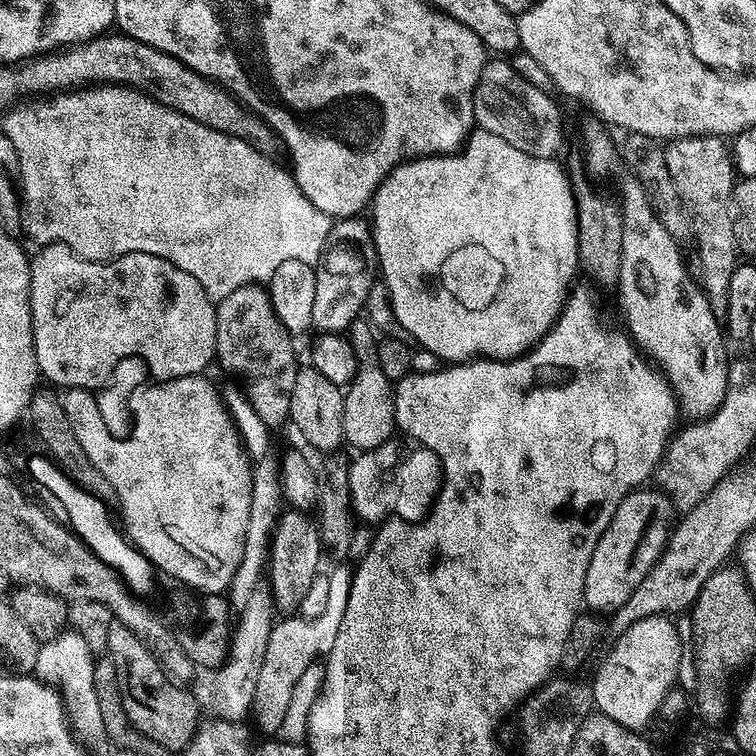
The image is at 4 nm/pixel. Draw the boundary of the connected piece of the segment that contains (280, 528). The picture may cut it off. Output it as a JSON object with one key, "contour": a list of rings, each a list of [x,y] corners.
{"contour":[[[285,511],[279,517],[270,543],[270,564],[272,560],[270,587],[276,611],[280,614],[299,613],[302,598],[306,598],[306,590],[310,590],[310,586],[321,571],[320,552],[322,553],[322,545],[319,531],[313,523],[311,525],[302,516],[304,514],[301,511],[295,511]]]}

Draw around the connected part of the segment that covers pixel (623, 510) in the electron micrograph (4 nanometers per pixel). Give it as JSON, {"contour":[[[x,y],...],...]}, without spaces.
{"contour":[[[633,490],[620,499],[614,510],[614,518],[610,518],[610,526],[606,526],[602,538],[598,538],[598,546],[594,546],[594,554],[586,570],[582,601],[589,613],[619,613],[620,608],[626,606],[626,598],[630,598],[630,594],[638,590],[638,586],[660,557],[662,536],[660,540],[659,534],[651,532],[648,527],[666,519],[669,509],[666,507],[665,497],[659,491],[644,491]]]}

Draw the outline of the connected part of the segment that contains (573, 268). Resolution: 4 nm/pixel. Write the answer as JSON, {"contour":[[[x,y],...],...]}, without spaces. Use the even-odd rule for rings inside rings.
{"contour":[[[476,130],[469,135],[459,154],[447,156],[426,156],[409,160],[398,165],[376,192],[370,213],[374,221],[374,241],[376,259],[382,280],[388,283],[388,292],[392,295],[392,312],[396,320],[405,328],[403,331],[417,345],[421,344],[428,352],[448,360],[444,362],[471,362],[477,358],[489,360],[515,360],[525,352],[536,347],[553,325],[559,320],[569,299],[568,288],[572,279],[578,275],[579,246],[577,232],[577,193],[572,193],[572,184],[568,176],[556,165],[555,159],[547,160],[526,154],[518,146],[510,146],[506,138]]]}

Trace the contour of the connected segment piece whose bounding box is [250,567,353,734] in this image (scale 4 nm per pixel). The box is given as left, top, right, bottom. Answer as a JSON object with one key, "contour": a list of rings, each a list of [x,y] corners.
{"contour":[[[351,567],[336,568],[327,573],[330,594],[327,605],[318,619],[284,618],[273,625],[269,641],[265,643],[265,657],[256,677],[250,713],[251,719],[256,719],[256,724],[262,731],[270,734],[278,732],[285,719],[286,710],[289,709],[296,683],[308,667],[317,663],[316,656],[323,657],[334,646],[334,638],[338,638],[338,626],[342,626],[342,618],[346,614],[352,573]]]}

